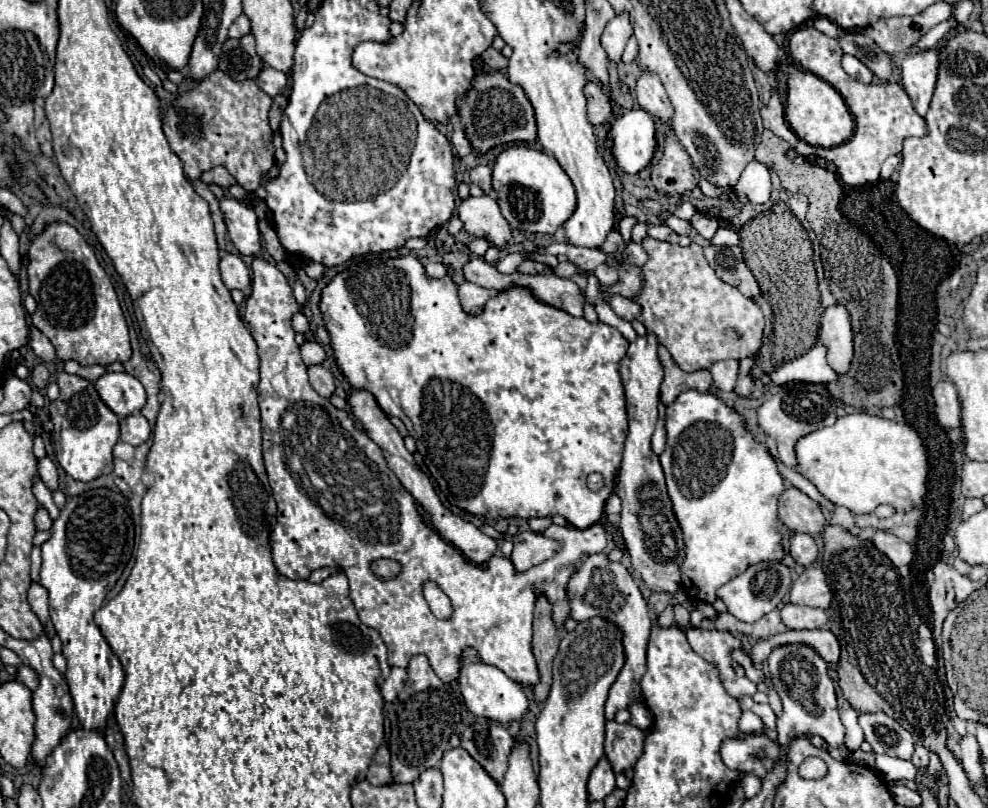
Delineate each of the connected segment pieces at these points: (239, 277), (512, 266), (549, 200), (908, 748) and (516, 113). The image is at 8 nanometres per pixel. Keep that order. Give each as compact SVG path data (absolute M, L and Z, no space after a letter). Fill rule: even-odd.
M225 255L219 263L219 271L221 271L221 279L229 289L247 289L251 285L251 275L247 265L241 261L241 257L237 255Z
M509 253L505 259L499 261L499 271L501 273L515 273L523 259L525 259L525 253Z
M509 147L497 157L493 167L493 189L501 215L509 225L529 233L555 233L577 207L575 187L557 159L531 147Z
M859 713L859 725L865 731L865 741L875 753L907 761L913 757L913 735L885 713Z
M499 71L475 75L473 87L461 99L457 99L457 115L477 155L485 155L489 149L505 143L537 141L537 123L533 105L529 103L525 91L515 83L511 83Z

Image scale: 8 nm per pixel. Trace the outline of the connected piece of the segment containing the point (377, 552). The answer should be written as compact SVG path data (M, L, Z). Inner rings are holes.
M255 257L251 265L253 285L251 293L245 301L243 323L253 335L259 347L261 359L261 383L259 391L259 407L261 407L261 425L263 425L263 461L269 475L269 485L273 489L273 497L277 501L277 525L271 533L271 549L273 561L281 575L289 579L307 579L313 569L333 567L333 563L345 569L349 577L349 599L353 601L359 619L377 629L389 651L389 665L407 667L413 655L427 655L433 671L443 683L451 683L459 679L461 671L461 653L465 647L477 651L479 659L487 665L493 665L505 675L521 685L533 687L539 683L539 671L531 649L533 639L533 607L539 593L545 593L549 603L553 605L553 619L558 628L562 628L565 617L569 615L567 603L567 581L571 573L581 565L581 561L593 553L601 553L607 545L603 525L595 523L587 529L577 529L573 525L551 525L543 531L543 535L557 539L563 549L543 561L541 565L531 567L529 571L517 571L507 557L495 555L487 567L475 567L463 559L463 555L447 541L443 541L433 529L429 529L415 505L413 495L405 491L395 477L395 473L387 467L381 447L369 439L363 427L359 427L347 411L335 409L329 399L323 399L307 379L307 365L301 359L299 345L295 343L295 331L291 327L291 317L303 307L295 301L293 289L287 277L271 263ZM379 557L397 559L403 569L399 577L391 581L379 581L371 571L371 561ZM433 581L437 587L451 599L453 615L449 619L437 619L425 597L423 583Z

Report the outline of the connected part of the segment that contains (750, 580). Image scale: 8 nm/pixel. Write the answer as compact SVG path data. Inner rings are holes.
M765 561L765 563L757 563L757 565L749 567L745 573L741 573L739 577L735 577L727 585L723 585L717 591L717 595L727 603L729 613L733 613L737 619L741 619L745 623L753 623L757 619L761 619L763 615L767 615L769 611L773 611L783 601L789 587L791 587L789 567L783 565L781 561Z

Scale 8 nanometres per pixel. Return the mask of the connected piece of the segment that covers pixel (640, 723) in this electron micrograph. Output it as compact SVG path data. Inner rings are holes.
M633 703L633 705L629 707L629 711L631 711L631 723L633 723L635 727L639 727L639 729L643 729L643 731L647 731L647 729L651 727L653 715L651 715L651 711L647 709L645 703Z

